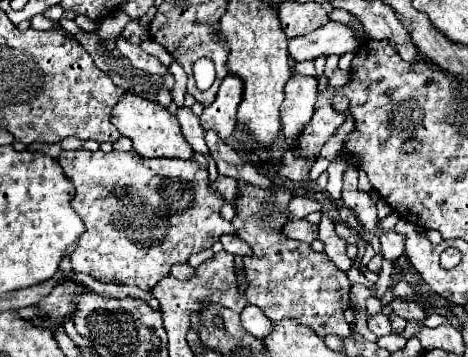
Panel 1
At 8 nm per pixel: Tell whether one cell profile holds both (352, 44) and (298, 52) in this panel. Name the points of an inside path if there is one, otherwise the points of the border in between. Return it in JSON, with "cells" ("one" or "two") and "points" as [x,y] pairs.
{"cells":"one","points":[[325,45]]}

